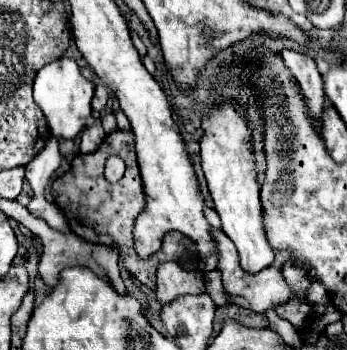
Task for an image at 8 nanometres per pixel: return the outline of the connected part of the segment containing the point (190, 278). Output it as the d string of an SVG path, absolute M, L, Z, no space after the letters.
M160 264L156 274L156 298L160 304L170 304L184 294L204 292L204 278L200 272L184 270L180 264Z

